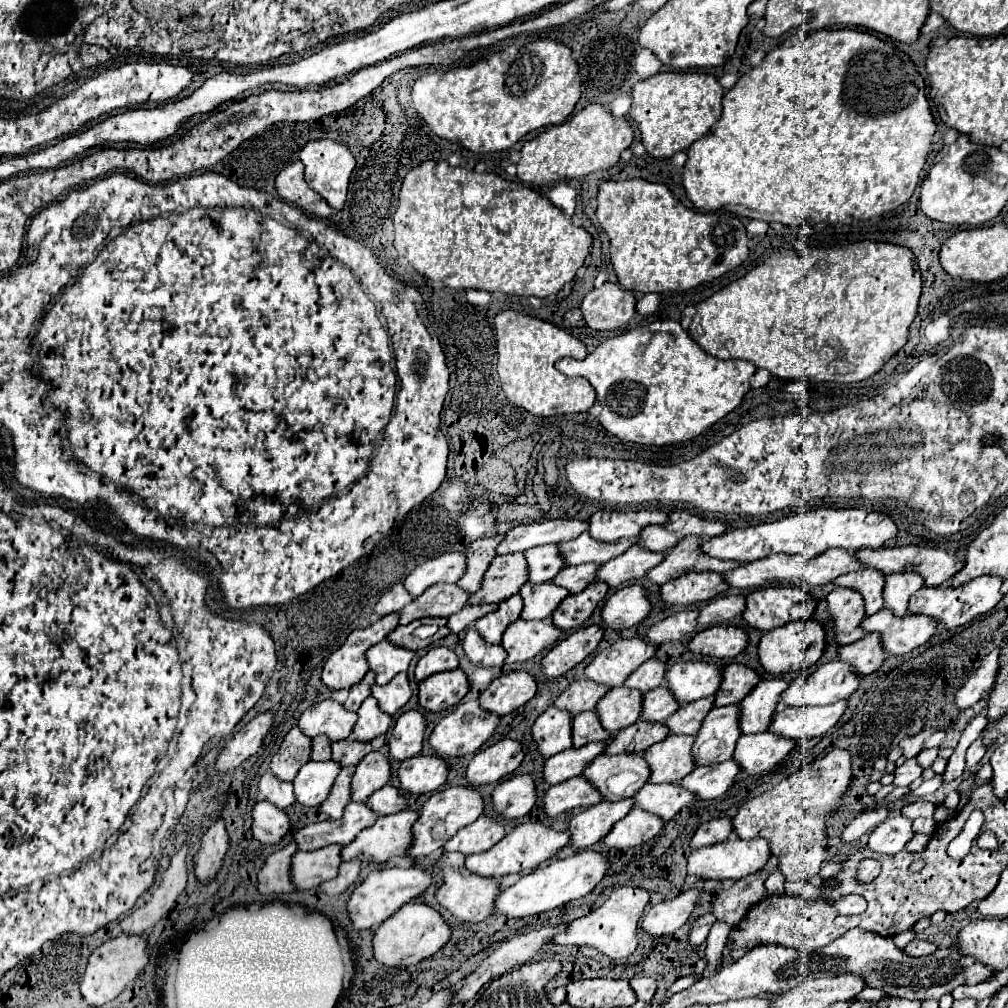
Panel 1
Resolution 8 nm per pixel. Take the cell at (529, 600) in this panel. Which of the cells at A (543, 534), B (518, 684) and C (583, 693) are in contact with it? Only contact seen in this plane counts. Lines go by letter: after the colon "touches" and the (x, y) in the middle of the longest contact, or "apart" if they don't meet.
A: apart
B: apart
C: apart

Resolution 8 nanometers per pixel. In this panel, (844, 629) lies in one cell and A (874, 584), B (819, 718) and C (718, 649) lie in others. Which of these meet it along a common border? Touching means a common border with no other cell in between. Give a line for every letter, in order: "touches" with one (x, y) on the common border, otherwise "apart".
A: touches (854, 590)
B: apart
C: apart

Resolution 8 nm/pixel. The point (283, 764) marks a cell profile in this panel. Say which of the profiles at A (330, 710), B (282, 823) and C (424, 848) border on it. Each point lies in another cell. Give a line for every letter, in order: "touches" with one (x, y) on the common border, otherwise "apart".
A: touches (303, 732)
B: apart
C: apart

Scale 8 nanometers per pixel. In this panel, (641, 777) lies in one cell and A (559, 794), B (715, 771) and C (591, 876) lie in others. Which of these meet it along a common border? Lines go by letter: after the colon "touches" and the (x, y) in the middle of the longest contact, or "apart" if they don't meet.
A: touches (592, 786)
B: apart
C: apart

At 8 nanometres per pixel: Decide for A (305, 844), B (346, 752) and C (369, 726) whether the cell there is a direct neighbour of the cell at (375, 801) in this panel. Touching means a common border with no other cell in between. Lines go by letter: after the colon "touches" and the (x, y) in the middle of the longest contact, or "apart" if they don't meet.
A: touches (370, 809)
B: apart
C: apart

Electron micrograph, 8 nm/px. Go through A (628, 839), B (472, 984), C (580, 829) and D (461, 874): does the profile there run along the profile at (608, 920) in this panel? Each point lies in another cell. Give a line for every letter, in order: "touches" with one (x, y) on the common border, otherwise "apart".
A: apart
B: touches (560, 932)
C: apart
D: apart

